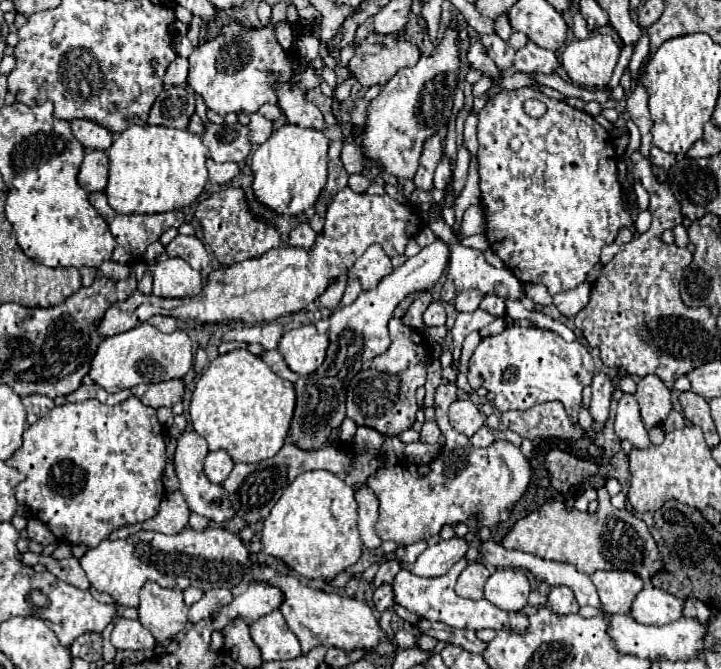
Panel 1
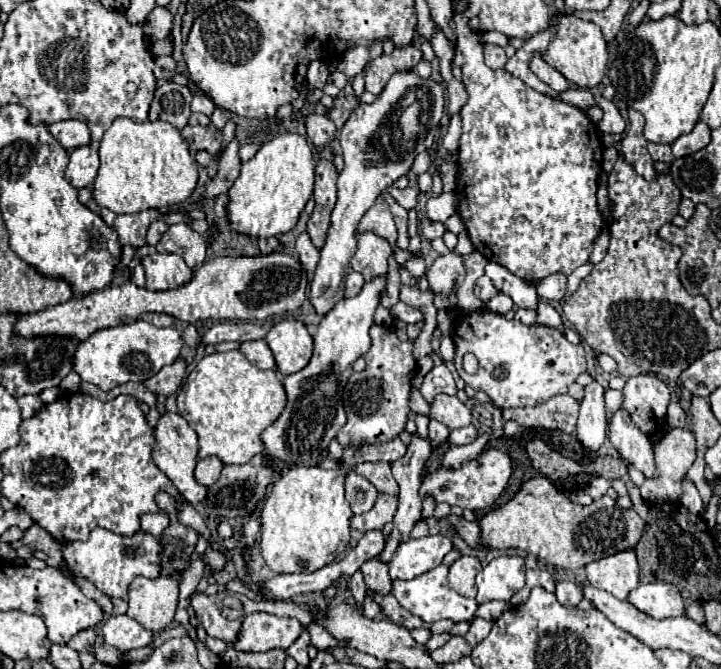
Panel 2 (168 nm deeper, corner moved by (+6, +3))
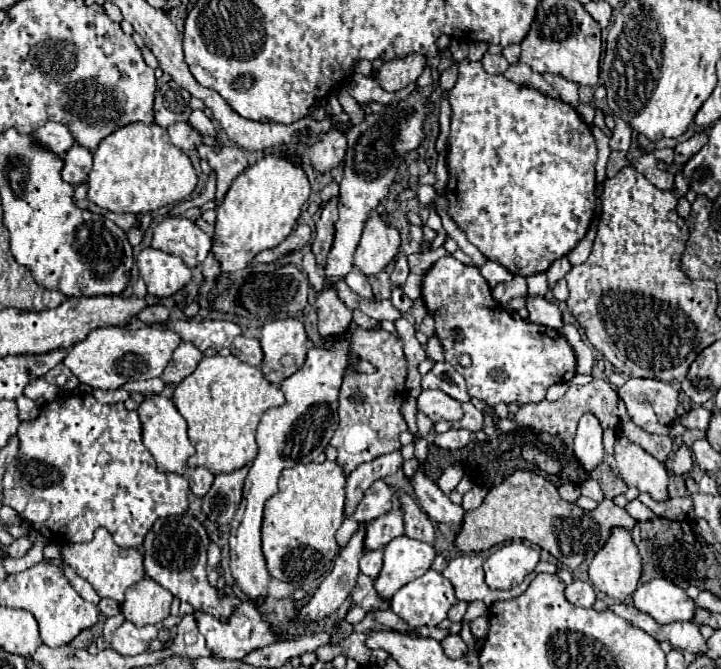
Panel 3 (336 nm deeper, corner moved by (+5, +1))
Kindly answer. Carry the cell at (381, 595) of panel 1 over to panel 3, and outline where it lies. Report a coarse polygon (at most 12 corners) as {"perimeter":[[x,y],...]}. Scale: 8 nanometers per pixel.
{"perimeter":[[381,549],[365,551],[361,573],[375,579],[383,565]]}

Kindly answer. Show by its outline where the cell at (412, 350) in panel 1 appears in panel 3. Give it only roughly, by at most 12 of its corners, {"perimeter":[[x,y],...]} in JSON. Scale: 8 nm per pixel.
{"perimeter":[[357,327],[351,349],[377,373],[345,375],[331,437],[349,475],[401,449],[403,339]]}

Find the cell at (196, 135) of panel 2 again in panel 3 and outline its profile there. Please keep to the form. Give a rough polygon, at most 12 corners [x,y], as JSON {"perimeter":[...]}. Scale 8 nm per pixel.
{"perimeter":[[189,123],[167,127],[175,147],[187,151],[201,145],[201,135]]}

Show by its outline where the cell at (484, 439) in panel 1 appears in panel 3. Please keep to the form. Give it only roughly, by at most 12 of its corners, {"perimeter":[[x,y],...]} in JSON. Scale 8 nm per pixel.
{"perimeter":[[449,429],[435,435],[435,445],[449,451],[471,441],[465,429]]}

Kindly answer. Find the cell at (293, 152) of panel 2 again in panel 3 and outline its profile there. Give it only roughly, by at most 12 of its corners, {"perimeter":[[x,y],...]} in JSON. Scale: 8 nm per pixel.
{"perimeter":[[267,155],[217,207],[211,253],[245,269],[309,199],[301,165]]}

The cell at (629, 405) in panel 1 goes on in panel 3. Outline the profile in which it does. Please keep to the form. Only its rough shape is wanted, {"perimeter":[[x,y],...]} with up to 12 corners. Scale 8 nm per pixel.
{"perimeter":[[623,435],[615,441],[619,477],[653,501],[669,497],[665,467]]}

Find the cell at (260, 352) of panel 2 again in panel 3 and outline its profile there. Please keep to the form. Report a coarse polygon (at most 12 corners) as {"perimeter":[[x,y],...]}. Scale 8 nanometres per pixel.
{"perimeter":[[235,337],[231,353],[247,365],[261,365],[259,339]]}

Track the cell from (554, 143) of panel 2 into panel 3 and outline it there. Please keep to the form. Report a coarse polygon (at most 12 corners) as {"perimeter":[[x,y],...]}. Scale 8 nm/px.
{"perimeter":[[459,63],[449,217],[513,275],[587,233],[597,147],[561,99]]}

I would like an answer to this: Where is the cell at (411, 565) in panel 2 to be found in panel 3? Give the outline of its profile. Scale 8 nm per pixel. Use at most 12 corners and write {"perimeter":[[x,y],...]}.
{"perimeter":[[423,541],[385,545],[373,585],[381,599],[421,577],[435,559]]}

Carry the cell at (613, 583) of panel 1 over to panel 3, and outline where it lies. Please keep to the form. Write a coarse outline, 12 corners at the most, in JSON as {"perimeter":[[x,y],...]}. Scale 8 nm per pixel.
{"perimeter":[[623,527],[593,557],[593,587],[623,601],[641,577],[641,555]]}

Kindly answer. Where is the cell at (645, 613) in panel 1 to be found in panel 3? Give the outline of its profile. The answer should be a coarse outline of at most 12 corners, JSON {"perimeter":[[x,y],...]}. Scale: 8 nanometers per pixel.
{"perimeter":[[667,579],[633,593],[659,625],[693,621],[695,601]]}

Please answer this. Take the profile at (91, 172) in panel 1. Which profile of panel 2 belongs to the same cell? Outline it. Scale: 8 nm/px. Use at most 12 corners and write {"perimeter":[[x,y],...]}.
{"perimeter":[[94,145],[70,153],[66,179],[90,187],[98,173]]}

